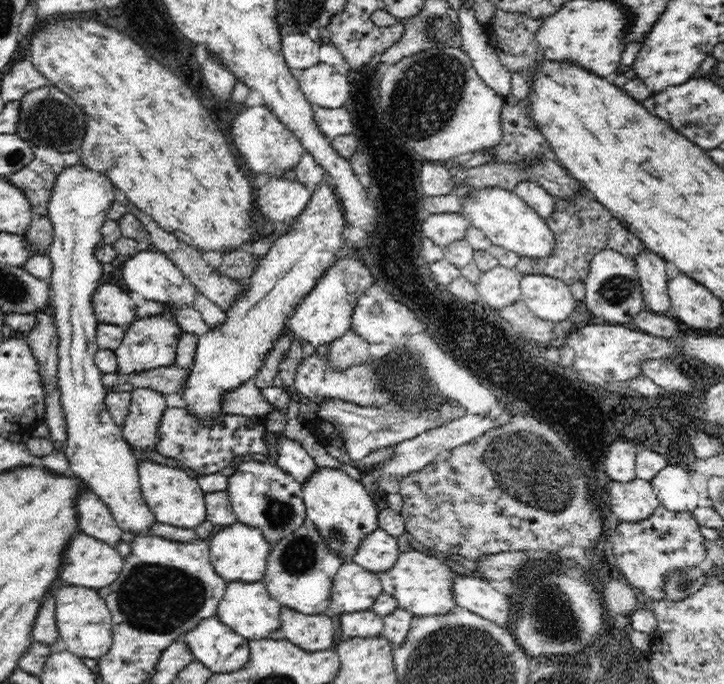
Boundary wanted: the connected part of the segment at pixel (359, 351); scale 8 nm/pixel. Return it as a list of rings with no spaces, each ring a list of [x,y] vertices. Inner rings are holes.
[[[350,328],[340,338],[331,341],[327,361],[333,370],[346,370],[356,364],[366,364],[371,360],[368,348],[370,343]]]

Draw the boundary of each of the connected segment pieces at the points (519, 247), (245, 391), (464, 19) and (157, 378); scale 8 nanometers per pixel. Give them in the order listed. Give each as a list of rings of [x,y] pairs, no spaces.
[[[500,186],[475,189],[461,197],[463,212],[470,216],[473,226],[490,239],[492,245],[508,249],[521,257],[544,258],[553,249],[556,237],[543,219],[515,191]]]
[[[252,376],[242,386],[224,394],[224,398],[222,398],[223,415],[241,415],[262,419],[276,410],[260,393],[254,378],[255,376]]]
[[[466,1],[462,2],[463,5],[458,11],[462,37],[461,48],[468,54],[480,78],[499,95],[506,96],[510,94],[511,72],[500,63],[496,49],[490,44],[489,37],[476,20],[471,6]]]
[[[166,365],[142,372],[133,372],[122,376],[123,381],[129,382],[134,388],[152,388],[164,397],[179,394],[188,378],[189,369],[177,365]]]

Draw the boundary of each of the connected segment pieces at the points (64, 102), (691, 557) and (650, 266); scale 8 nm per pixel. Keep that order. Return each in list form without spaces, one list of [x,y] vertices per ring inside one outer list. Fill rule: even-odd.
[[[52,84],[27,92],[20,100],[19,130],[16,132],[35,149],[50,148],[58,152],[80,152],[86,134],[84,111],[62,90]]]
[[[658,505],[658,508],[644,520],[636,522],[620,521],[616,534],[612,536],[612,546],[616,562],[635,592],[643,592],[653,602],[665,598],[663,586],[665,578],[676,569],[708,563],[706,539],[698,529],[698,523],[689,510],[671,511]]]
[[[648,248],[637,254],[634,261],[639,274],[645,308],[660,314],[671,314],[666,261]]]

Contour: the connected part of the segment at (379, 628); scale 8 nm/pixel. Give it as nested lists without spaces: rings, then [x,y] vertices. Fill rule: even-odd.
[[[372,609],[339,615],[344,638],[372,638],[382,634],[384,621]]]

